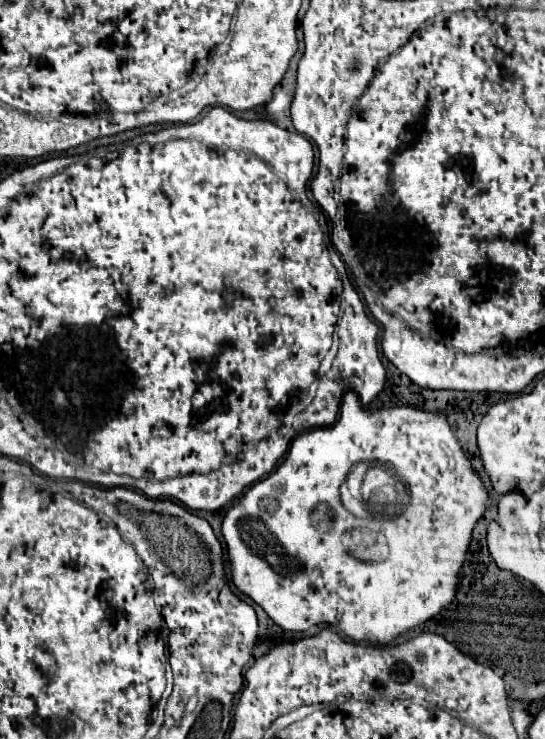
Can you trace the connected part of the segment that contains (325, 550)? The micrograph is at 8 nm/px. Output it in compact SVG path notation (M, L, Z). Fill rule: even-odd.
M345 392L341 400L339 418L329 428L313 428L309 432L299 434L289 448L287 458L281 462L281 466L271 472L267 478L257 480L251 488L243 492L243 496L225 512L221 532L227 546L229 566L231 574L229 580L235 584L239 592L243 592L247 598L251 598L257 606L261 606L267 616L281 626L287 632L307 632L311 626L329 624L339 628L349 640L357 644L373 644L373 646L387 646L401 634L413 630L415 626L435 618L447 604L453 602L453 596L459 588L459 574L465 564L465 556L471 544L473 528L483 518L483 514L489 508L489 492L483 486L481 476L475 472L471 460L461 450L457 436L451 432L449 422L439 416L431 414L413 406L395 406L395 408L383 408L383 410L367 410L355 392ZM382 527L382 543L373 538L373 533L363 531L363 528Z

